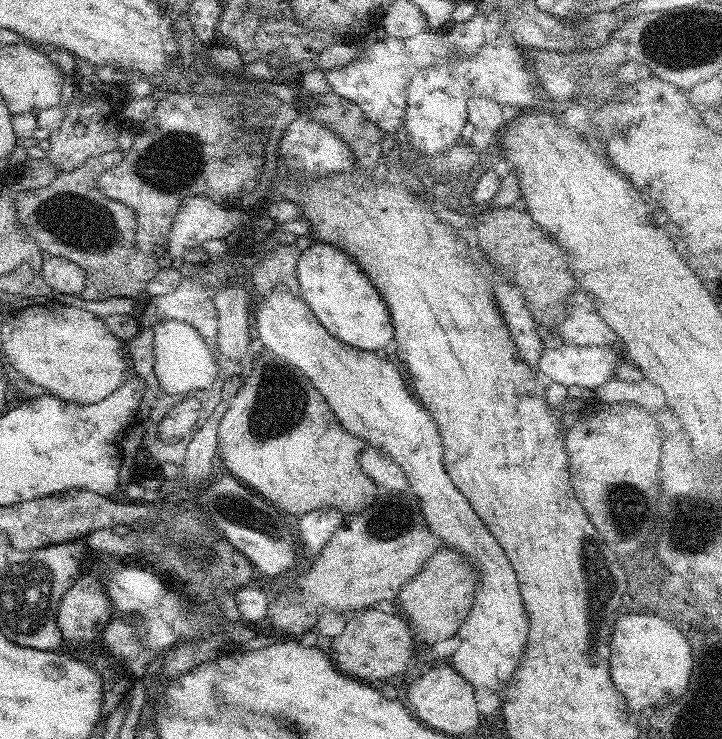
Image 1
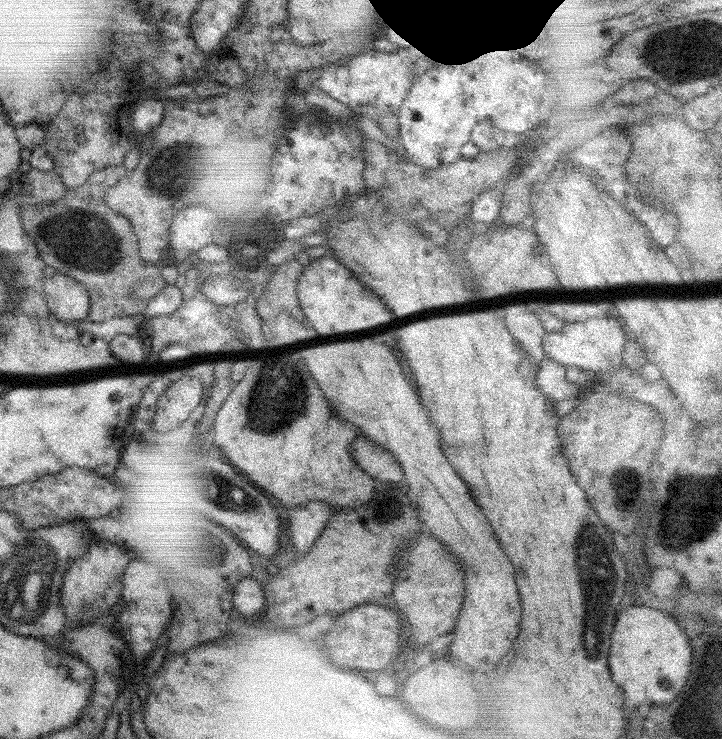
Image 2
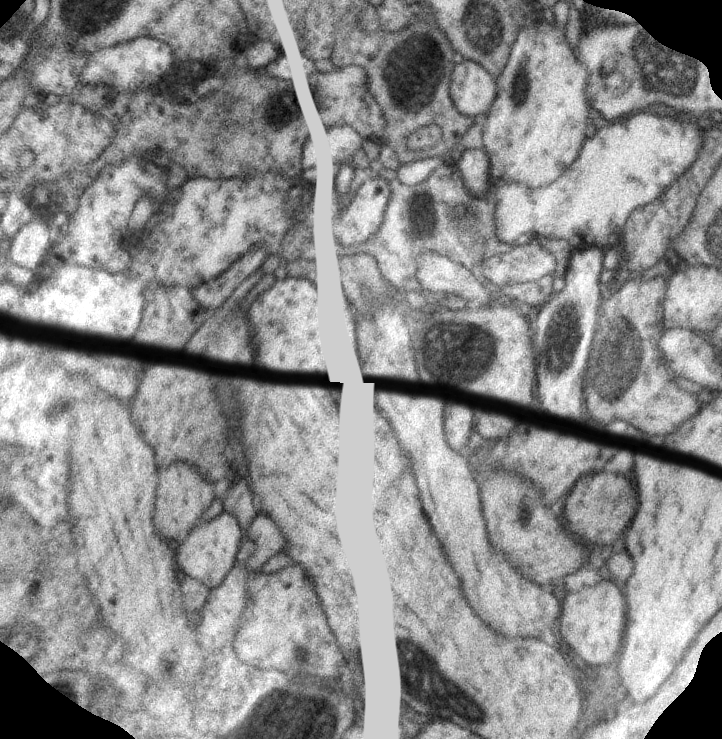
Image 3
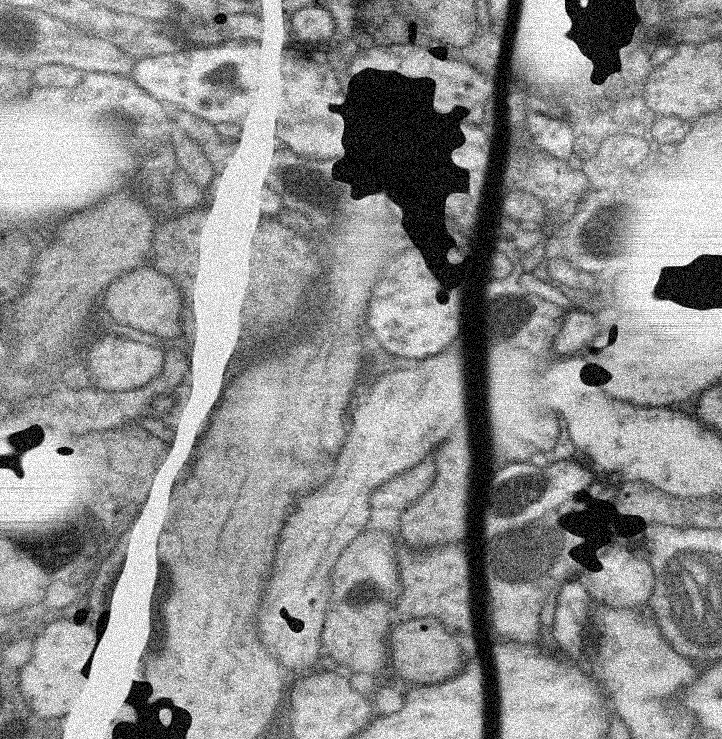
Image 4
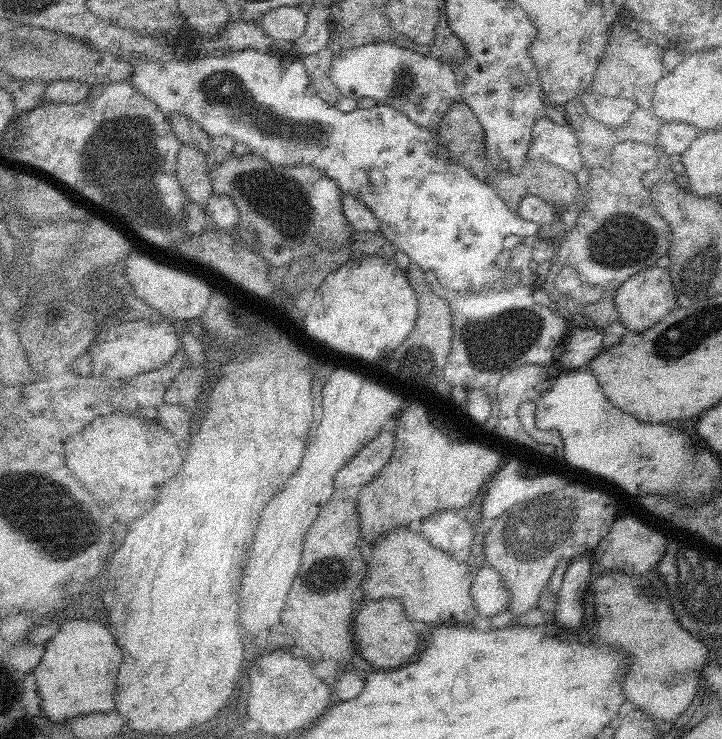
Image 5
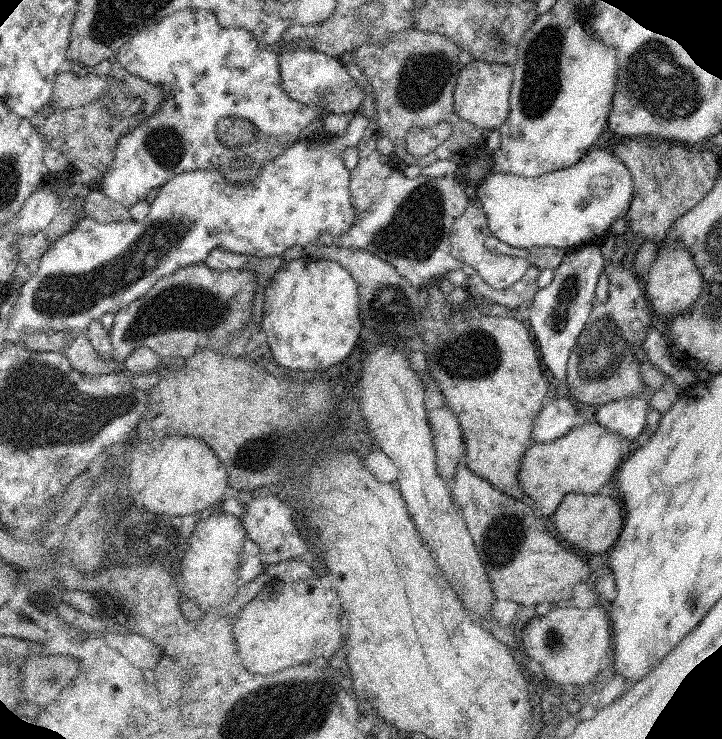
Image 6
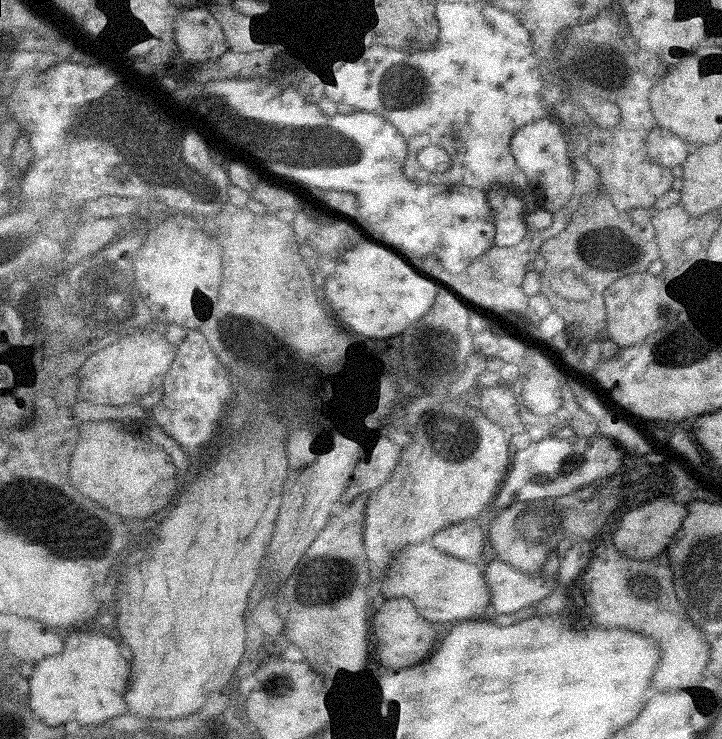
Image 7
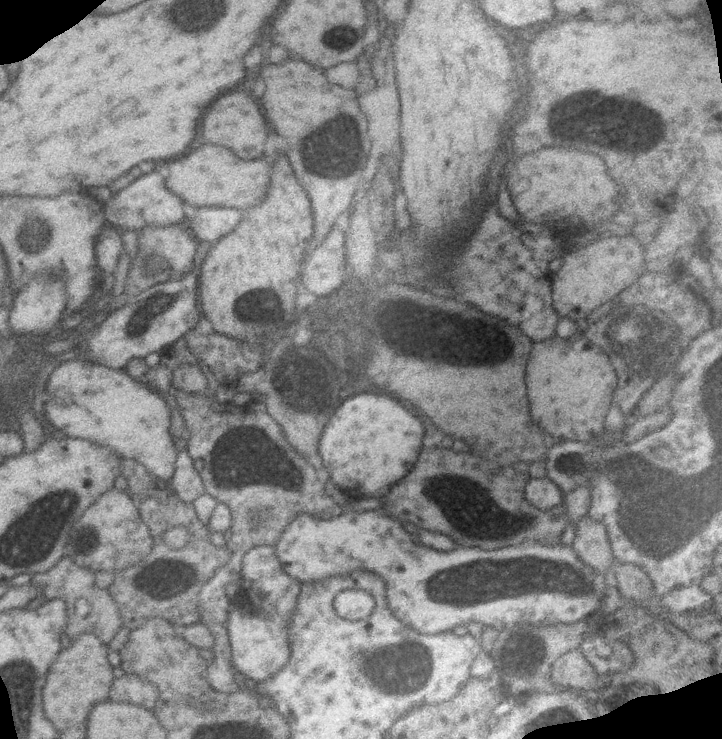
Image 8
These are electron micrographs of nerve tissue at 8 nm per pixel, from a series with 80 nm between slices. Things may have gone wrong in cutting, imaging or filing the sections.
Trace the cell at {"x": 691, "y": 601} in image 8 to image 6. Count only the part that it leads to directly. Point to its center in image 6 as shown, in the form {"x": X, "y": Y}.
{"x": 97, "y": 268}

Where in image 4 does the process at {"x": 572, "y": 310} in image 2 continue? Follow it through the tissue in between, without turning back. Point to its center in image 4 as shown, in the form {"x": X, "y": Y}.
{"x": 149, "y": 300}

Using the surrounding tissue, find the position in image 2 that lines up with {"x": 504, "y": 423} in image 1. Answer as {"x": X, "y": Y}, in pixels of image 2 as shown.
{"x": 502, "y": 406}

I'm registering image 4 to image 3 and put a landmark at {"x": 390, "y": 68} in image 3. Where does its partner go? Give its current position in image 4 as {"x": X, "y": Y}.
{"x": 612, "y": 208}

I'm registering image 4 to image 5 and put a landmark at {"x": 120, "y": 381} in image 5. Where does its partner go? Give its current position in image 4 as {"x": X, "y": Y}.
{"x": 113, "y": 397}

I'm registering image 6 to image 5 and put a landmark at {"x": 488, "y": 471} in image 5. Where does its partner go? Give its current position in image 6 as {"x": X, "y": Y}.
{"x": 530, "y": 361}

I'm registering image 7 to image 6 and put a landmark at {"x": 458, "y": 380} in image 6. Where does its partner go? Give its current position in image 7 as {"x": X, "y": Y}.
{"x": 426, "y": 436}

